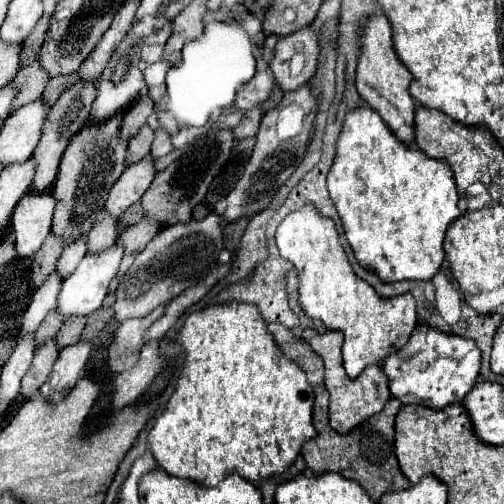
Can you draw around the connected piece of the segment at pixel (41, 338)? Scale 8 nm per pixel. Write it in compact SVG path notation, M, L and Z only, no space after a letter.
M56 308L44 318L44 322L40 324L40 328L36 330L36 340L38 340L38 346L42 344L42 342L46 342L46 340L50 340L50 338L54 338L56 334L58 334L58 330L60 330L60 326L62 326L62 322L64 322L64 318L56 312Z

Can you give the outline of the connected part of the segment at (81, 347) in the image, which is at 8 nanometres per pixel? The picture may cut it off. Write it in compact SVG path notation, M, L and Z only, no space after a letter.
M80 340L78 344L66 346L52 368L48 382L40 388L40 394L50 402L60 402L66 396L66 392L74 388L76 380L82 376L90 352L92 352L92 342Z

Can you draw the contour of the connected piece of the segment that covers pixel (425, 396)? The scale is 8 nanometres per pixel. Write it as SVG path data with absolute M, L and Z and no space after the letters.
M418 326L410 336L406 348L390 354L382 364L388 376L388 386L394 398L402 404L422 404L426 408L442 410L450 404L462 404L464 396L476 384L480 374L480 350L474 340L462 336L448 336L440 330Z

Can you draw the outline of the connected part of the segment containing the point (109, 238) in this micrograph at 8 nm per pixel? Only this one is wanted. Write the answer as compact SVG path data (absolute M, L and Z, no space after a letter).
M104 214L104 218L94 224L94 228L88 232L90 252L102 252L102 248L108 248L110 244L114 244L114 240L118 238L116 236L116 222L118 222L118 218Z

